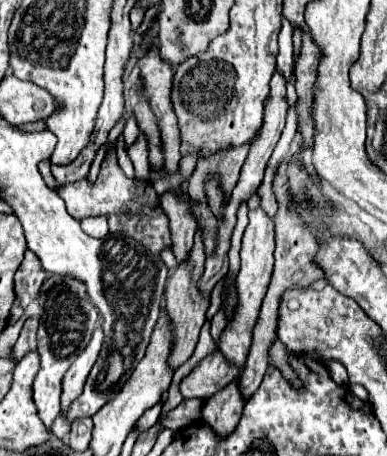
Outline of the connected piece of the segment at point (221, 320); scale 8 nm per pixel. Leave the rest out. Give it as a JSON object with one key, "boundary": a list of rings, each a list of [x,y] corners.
{"boundary":[[[221,307],[218,313],[212,318],[211,327],[210,327],[210,333],[212,334],[212,337],[214,338],[214,341],[217,344],[216,350],[218,350],[218,342],[220,339],[220,334],[223,332],[227,323],[228,322],[227,322],[224,310]]]}

